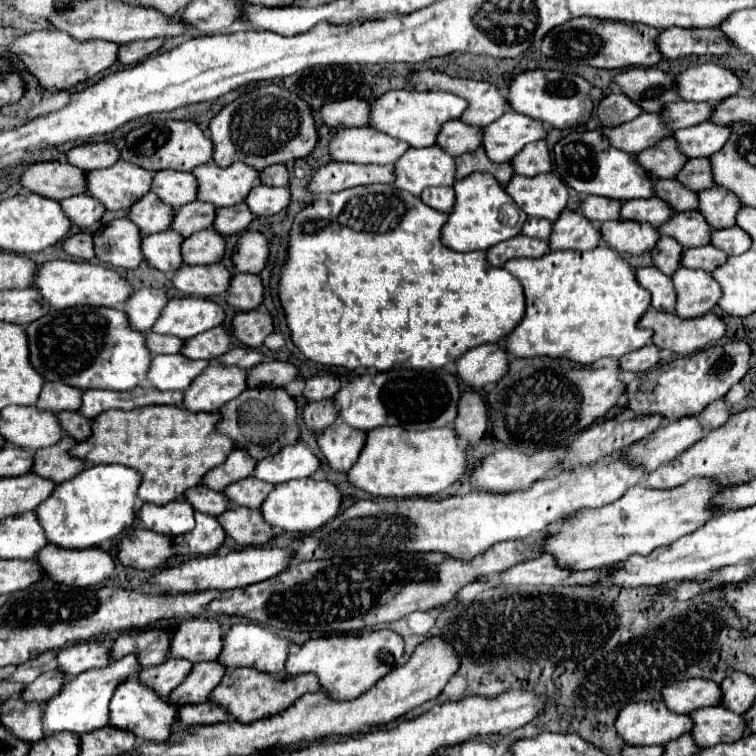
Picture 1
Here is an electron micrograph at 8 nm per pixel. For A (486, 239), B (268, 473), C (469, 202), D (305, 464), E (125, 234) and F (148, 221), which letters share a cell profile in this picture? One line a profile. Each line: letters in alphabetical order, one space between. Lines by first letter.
A C
B D
E
F

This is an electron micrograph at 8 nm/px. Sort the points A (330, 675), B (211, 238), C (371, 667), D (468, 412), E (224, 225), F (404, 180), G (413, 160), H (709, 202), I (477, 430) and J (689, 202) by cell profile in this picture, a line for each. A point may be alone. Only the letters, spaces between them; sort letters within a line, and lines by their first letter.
A C
B
D I
E
F G
H
J

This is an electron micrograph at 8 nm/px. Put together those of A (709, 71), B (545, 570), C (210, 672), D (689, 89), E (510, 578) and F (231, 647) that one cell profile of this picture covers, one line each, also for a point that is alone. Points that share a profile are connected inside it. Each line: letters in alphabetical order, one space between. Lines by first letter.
A D
B E
C
F

